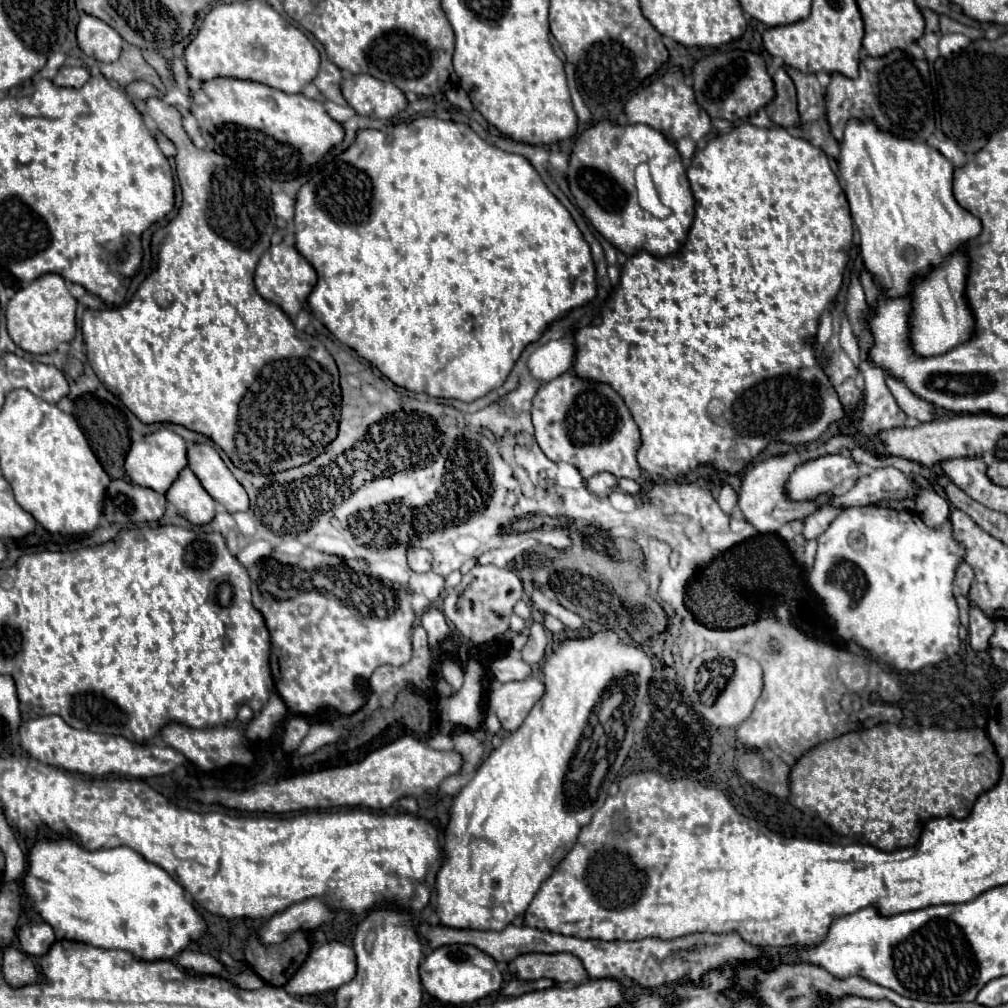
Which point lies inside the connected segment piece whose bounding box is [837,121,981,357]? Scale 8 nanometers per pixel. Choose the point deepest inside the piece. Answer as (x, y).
(899, 191)

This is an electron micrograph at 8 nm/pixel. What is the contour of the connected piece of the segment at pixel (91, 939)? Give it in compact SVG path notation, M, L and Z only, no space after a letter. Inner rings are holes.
M59 837L59 839L39 839L33 843L33 847L29 849L29 867L27 873L23 877L23 895L27 897L27 905L39 913L39 917L43 921L47 921L57 939L69 939L69 941L81 941L81 943L89 943L93 947L103 947L103 949L123 949L123 951L131 951L137 959L145 959L145 961L157 961L157 959L171 959L175 955L179 955L179 951L183 951L191 939L199 937L205 933L205 923L201 919L201 915L193 909L193 905L185 899L185 891L181 889L181 885L177 881L173 881L169 877L167 871L163 871L159 865L147 861L143 855L139 855L137 851L129 849L129 847L115 847L115 849L99 849L99 851L87 851L83 849L79 843L75 843L69 837Z

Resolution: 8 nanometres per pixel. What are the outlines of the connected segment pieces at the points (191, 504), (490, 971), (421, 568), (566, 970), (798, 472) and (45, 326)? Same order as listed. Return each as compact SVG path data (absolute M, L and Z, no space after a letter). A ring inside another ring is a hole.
M185 467L175 483L167 491L167 501L177 507L177 513L195 525L209 523L215 515L215 499L209 499L209 493L201 487L199 479Z
M443 945L433 949L419 967L421 983L429 995L451 1005L471 1005L477 999L499 991L503 985L497 963L473 945Z
M411 548L407 553L407 561L414 572L425 573L431 569L433 557L427 549Z
M527 953L519 955L509 963L511 975L517 979L553 979L555 983L583 983L587 981L587 971L583 963L569 953Z
M829 453L817 459L809 459L801 463L787 479L785 483L785 493L791 501L815 501L821 495L827 495L829 491L833 493L837 487L841 487L845 481L855 481L859 479L859 463L853 461L851 455L843 453Z
M45 273L19 289L13 299L9 299L5 309L9 337L29 353L55 351L59 343L67 343L75 337L75 307L77 301L69 293L65 279L57 273Z

